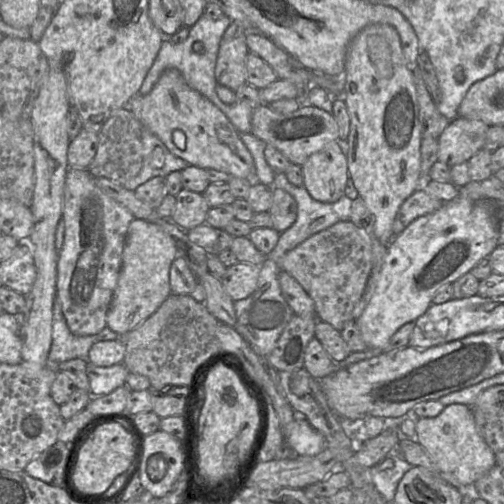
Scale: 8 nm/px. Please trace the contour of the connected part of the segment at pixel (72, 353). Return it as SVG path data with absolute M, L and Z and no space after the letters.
M55 303L53 310L52 344L48 363L56 366L67 360L87 359L90 348L98 341L96 335L80 336L73 334L67 326L61 306Z

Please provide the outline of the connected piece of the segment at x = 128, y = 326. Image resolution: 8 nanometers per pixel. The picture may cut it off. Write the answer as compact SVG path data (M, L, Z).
M131 221L122 256L122 268L107 313L107 327L117 334L127 334L150 317L172 293L170 268L179 256L173 238L155 222Z

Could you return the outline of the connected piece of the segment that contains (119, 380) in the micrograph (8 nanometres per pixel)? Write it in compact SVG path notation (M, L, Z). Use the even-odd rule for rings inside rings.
M87 363L86 372L90 385L90 394L93 397L107 395L119 386L125 385L129 374L123 363L110 367L100 367Z

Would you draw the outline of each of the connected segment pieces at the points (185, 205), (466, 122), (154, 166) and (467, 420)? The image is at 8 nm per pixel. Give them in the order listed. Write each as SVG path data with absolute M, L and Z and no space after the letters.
M182 189L175 198L172 222L185 231L205 223L210 207L203 194Z
M457 116L449 121L438 140L438 160L449 167L467 162L484 148L489 126L480 120Z
M142 127L142 167L140 172L122 185L131 191L153 177L166 177L174 171L190 166L185 160L174 156L162 141L149 129Z
M451 404L444 407L443 411L436 417L416 418L415 419L415 440L429 454L432 461L440 472L440 478L454 487L473 487L473 484L484 476L492 467L496 465L496 454L487 445L478 433L473 407L464 404Z

